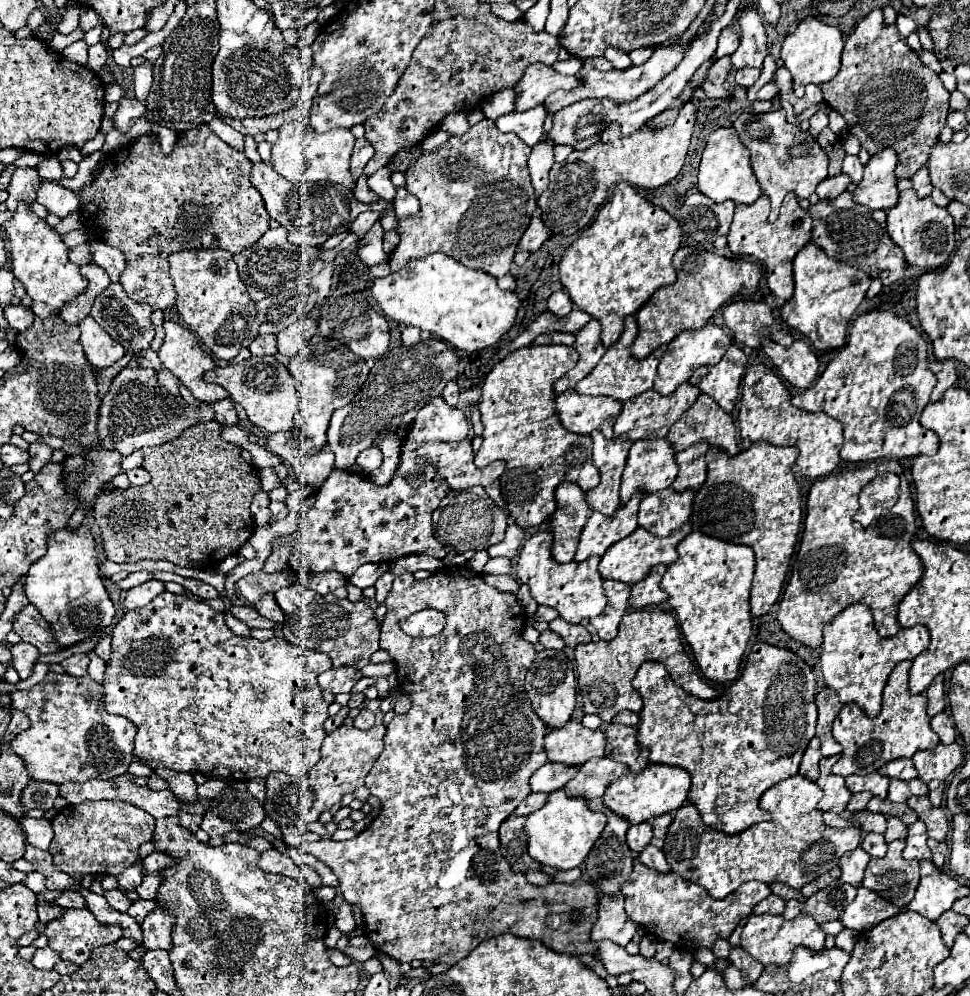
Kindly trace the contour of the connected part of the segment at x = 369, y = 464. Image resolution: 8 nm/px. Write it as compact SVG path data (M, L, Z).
M371 445L369 449L361 451L359 457L357 457L357 465L359 465L365 473L371 473L371 471L375 471L377 467L381 467L381 461L383 461L383 457L381 457L381 451L379 451L377 445Z

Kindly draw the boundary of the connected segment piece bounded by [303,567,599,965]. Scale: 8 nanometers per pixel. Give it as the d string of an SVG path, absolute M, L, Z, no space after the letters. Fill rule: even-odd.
M443 567L435 573L431 573L425 581L417 581L411 573L399 575L393 581L393 587L389 591L389 597L385 601L387 605L387 615L381 627L381 649L385 649L391 659L397 665L397 679L403 685L403 689L409 693L411 697L411 709L405 715L395 715L393 721L387 725L387 733L385 733L385 749L383 753L377 757L373 769L369 771L365 785L369 787L371 795L377 795L381 799L381 811L379 815L371 821L371 825L359 833L355 839L351 841L333 841L333 839L321 839L317 843L309 843L303 847L303 851L311 853L315 859L319 859L321 863L325 863L341 881L339 889L345 897L347 903L359 903L359 907L363 909L363 917L365 917L365 925L367 925L367 939L369 943L393 957L399 963L411 963L413 959L417 961L435 961L435 963L449 963L455 965L461 959L465 959L469 955L469 951L473 951L481 941L487 941L489 937L499 937L505 933L517 935L517 937L527 937L527 939L537 939L541 941L545 947L557 951L557 953L571 953L571 955L597 955L597 945L591 941L589 933L591 927L595 923L595 907L599 905L599 889L591 883L591 879L587 879L585 875L575 881L575 883L549 883L543 887L531 885L523 873L515 873L511 871L511 865L503 859L501 849L499 849L499 825L515 811L515 807L531 793L529 787L529 779L533 775L533 771L537 771L541 765L547 763L547 753L543 749L543 739L547 735L547 727L543 725L541 719L537 719L537 715L533 713L527 697L525 697L525 689L523 689L523 681L525 681L525 673L529 671L531 663L537 657L537 651L531 643L527 643L521 637L521 631L525 627L523 619L525 617L525 609L521 607L521 603L515 599L515 595L511 593L501 593L495 587L487 585L481 575L469 571L469 567ZM421 609L437 609L441 613L445 613L445 627L439 635L433 637L409 637L399 625L397 619L405 619ZM571 913L581 913L577 921L571 919Z

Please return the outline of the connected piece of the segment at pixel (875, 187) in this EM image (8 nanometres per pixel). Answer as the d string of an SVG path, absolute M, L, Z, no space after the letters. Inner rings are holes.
M891 149L873 155L865 165L863 181L853 191L853 201L871 209L891 209L899 201L895 177L897 163L897 155Z

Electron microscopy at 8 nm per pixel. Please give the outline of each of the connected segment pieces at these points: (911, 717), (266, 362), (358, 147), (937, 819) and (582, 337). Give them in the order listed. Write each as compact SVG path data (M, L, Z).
M911 661L899 663L883 691L883 709L875 719L869 719L859 707L847 703L833 723L833 737L843 745L841 759L833 765L833 773L841 777L849 775L867 775L871 771L879 771L885 763L901 757L913 757L921 749L935 749L939 745L939 737L929 725L927 715L927 697L913 695L907 689L909 683Z
M249 357L243 363L215 367L205 375L207 381L225 387L233 401L241 403L249 421L267 433L291 431L295 427L295 413L299 405L299 393L295 391L295 381L291 379L285 365L275 357Z
M361 137L355 141L355 149L353 149L353 155L351 155L351 175L355 179L359 179L363 175L363 167L367 165L367 161L373 157L373 145Z
M911 797L907 799L907 805L919 815L921 821L927 825L927 835L935 841L945 841L949 831L949 821L945 811L939 807L933 807L927 797Z
M591 319L591 321L587 323L587 327L583 327L583 329L575 335L575 337L577 337L575 349L577 349L577 353L579 353L579 363L577 363L565 377L561 377L561 379L555 383L555 393L557 393L557 395L561 395L561 393L567 391L567 389L575 389L575 385L577 385L581 379L585 379L585 377L593 371L593 367L599 363L599 359L601 359L603 353L605 353L605 347L603 347L603 343L601 343L599 333L601 333L599 321L597 321L597 319Z

